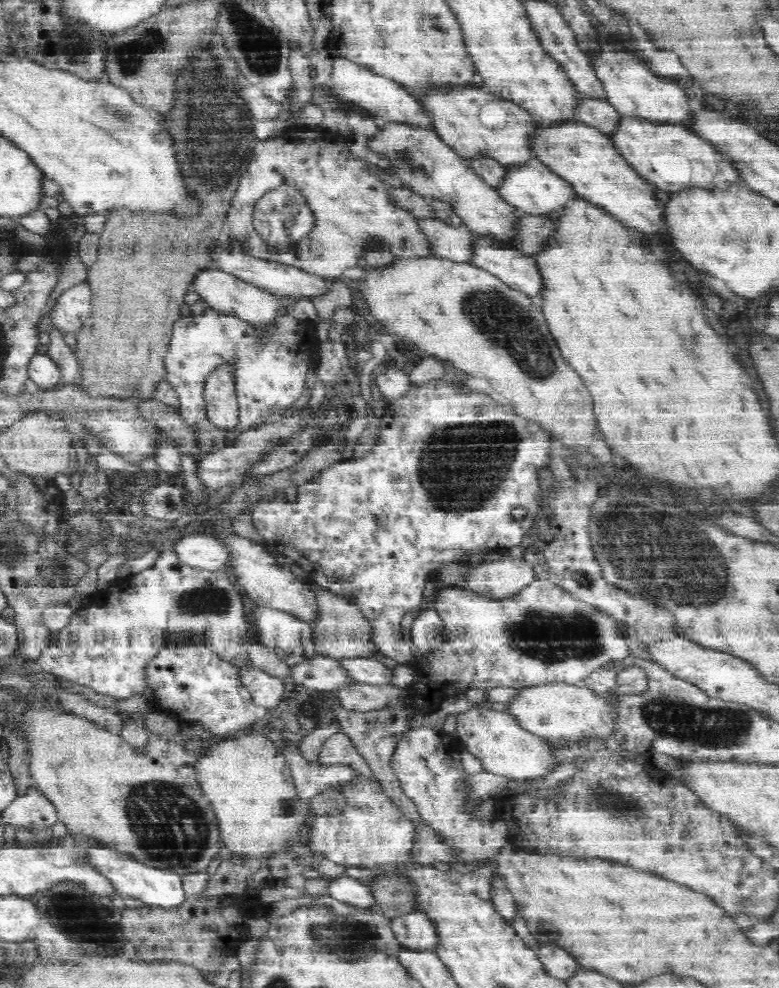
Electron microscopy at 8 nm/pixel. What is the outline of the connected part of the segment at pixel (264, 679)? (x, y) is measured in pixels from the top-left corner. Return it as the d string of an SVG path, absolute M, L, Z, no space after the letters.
M247 669L240 673L240 679L254 702L268 711L273 712L290 692L287 679L271 676L259 669Z

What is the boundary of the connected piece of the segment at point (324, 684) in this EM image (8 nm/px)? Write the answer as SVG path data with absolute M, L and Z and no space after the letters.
M319 655L314 661L292 670L292 677L296 679L298 687L342 691L359 684L342 660L327 655Z

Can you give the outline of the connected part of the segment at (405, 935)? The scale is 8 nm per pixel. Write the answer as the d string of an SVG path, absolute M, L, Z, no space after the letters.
M415 909L396 916L391 922L394 935L401 945L410 949L439 949L441 940L437 938L434 917L426 911Z

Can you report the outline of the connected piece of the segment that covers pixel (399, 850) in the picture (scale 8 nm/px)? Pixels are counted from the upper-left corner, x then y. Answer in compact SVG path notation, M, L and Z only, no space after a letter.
M360 775L358 784L344 787L349 799L347 810L336 816L319 816L314 824L314 834L310 836L310 847L324 851L326 858L348 866L393 870L394 865L403 865L415 836L412 823L384 796L377 782L368 782Z

